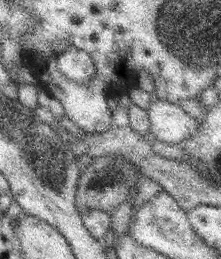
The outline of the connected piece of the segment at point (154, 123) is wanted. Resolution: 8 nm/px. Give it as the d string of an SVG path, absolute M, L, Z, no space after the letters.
M153 100L146 109L151 137L165 144L182 144L198 132L198 121L176 103Z

